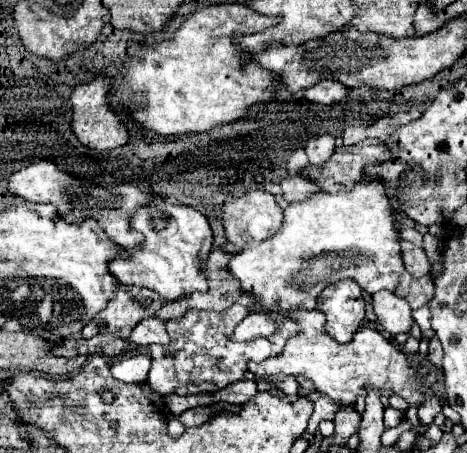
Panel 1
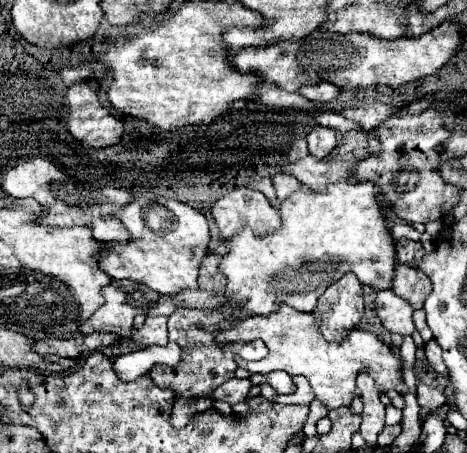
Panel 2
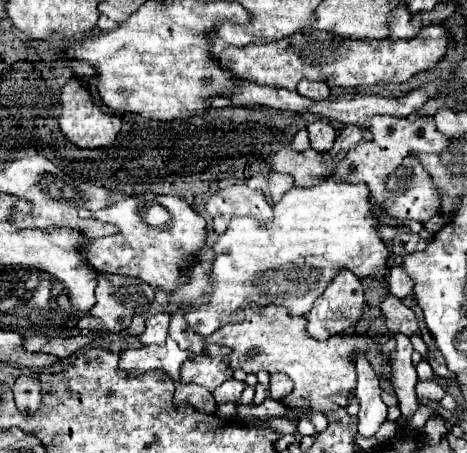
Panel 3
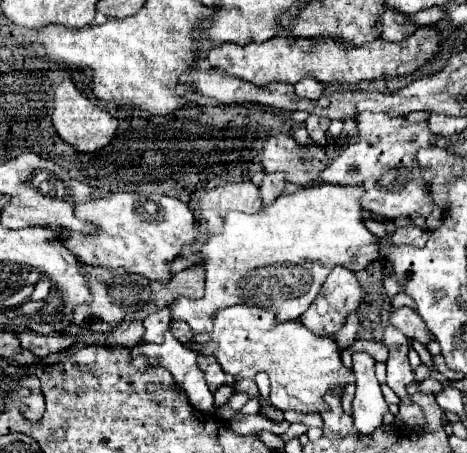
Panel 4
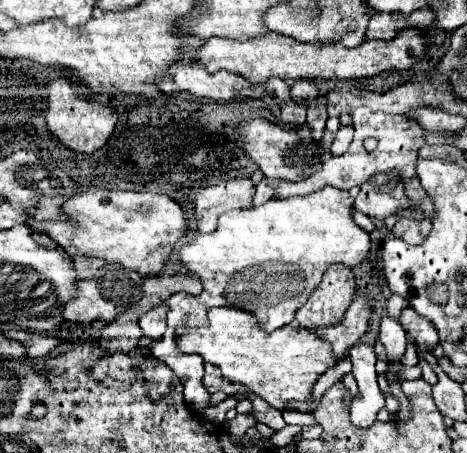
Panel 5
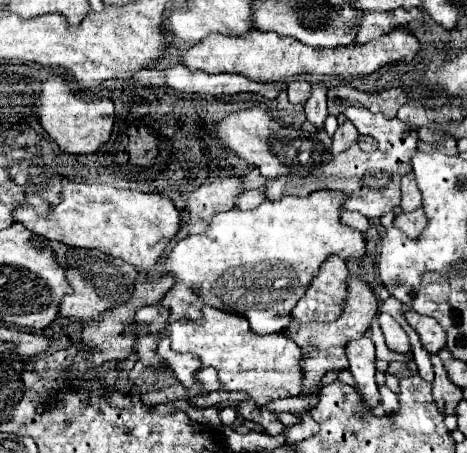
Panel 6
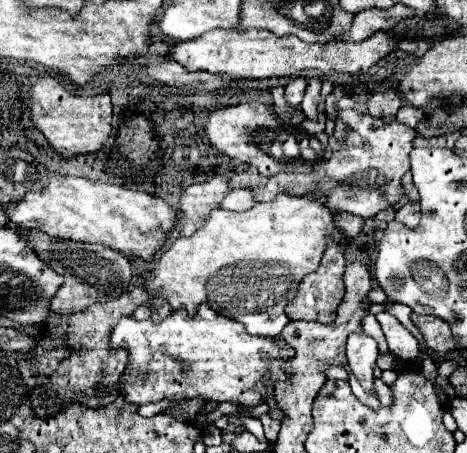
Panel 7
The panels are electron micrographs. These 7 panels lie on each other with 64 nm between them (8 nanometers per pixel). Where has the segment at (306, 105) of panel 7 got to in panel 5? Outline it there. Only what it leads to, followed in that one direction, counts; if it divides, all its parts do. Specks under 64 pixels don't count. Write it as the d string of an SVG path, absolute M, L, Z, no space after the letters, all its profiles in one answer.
M320 94L312 106L308 106L308 126L312 128L312 138L314 140L320 140L322 138L322 132L324 132L324 124L326 124L326 96Z

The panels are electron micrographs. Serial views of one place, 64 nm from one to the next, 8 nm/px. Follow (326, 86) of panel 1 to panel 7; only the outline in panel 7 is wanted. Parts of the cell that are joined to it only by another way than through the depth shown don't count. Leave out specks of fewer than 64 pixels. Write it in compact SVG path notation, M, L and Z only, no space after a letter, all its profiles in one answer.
M294 78L290 80L286 86L284 86L284 100L296 108L302 100L302 94L304 94L304 88L306 88L306 80L304 78Z

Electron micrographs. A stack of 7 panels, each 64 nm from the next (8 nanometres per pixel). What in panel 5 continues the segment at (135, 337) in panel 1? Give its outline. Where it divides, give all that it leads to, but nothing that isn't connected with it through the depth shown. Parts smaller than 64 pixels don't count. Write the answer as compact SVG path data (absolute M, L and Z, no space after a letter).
M162 304L162 306L148 310L144 316L140 316L140 328L144 336L152 340L160 340L160 336L166 330L166 314L168 314L168 306Z

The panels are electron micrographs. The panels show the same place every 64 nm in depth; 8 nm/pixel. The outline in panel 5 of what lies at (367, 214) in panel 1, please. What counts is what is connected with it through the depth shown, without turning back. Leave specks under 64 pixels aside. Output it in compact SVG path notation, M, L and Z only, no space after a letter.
M326 186L308 196L292 196L284 200L272 198L260 208L230 210L222 214L218 220L218 228L212 234L196 234L190 244L184 244L178 250L178 262L188 270L184 274L198 276L204 290L198 296L186 292L172 294L166 300L170 308L168 326L204 326L206 310L214 306L232 306L252 312L264 332L274 332L282 326L288 326L294 320L294 312L300 308L300 304L304 304L304 300L308 300L312 290L320 284L322 274L330 264L340 262L352 268L360 264L370 252L370 236L350 218L352 200L356 198L356 194L358 188L346 192Z

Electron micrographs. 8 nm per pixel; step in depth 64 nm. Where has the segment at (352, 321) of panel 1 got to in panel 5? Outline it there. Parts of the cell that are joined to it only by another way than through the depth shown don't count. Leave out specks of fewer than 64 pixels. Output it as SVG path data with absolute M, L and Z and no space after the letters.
M332 264L324 272L318 288L310 294L308 302L296 312L296 322L308 330L340 322L352 302L354 288L352 270L344 264Z

